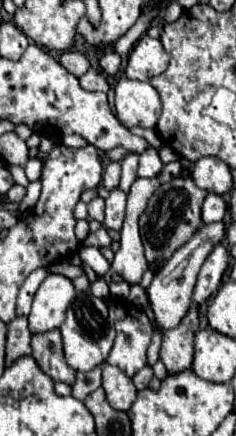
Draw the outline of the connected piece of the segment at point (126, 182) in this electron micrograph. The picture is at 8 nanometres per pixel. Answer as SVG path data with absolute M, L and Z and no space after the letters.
M127 154L123 160L121 160L121 166L123 166L123 180L121 180L121 190L127 194L131 184L135 182L137 178L137 162L139 162L139 154Z

